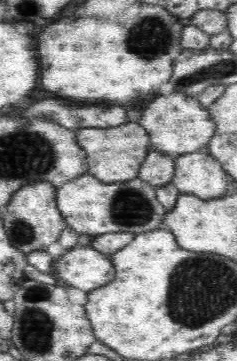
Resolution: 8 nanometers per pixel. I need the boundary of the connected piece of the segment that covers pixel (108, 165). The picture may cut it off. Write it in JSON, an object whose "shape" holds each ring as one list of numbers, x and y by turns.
{"shape":[[128,120,105,128,81,127,73,131,77,144,85,151,87,171,106,182,137,177,144,154,151,147,148,132,139,123]]}

